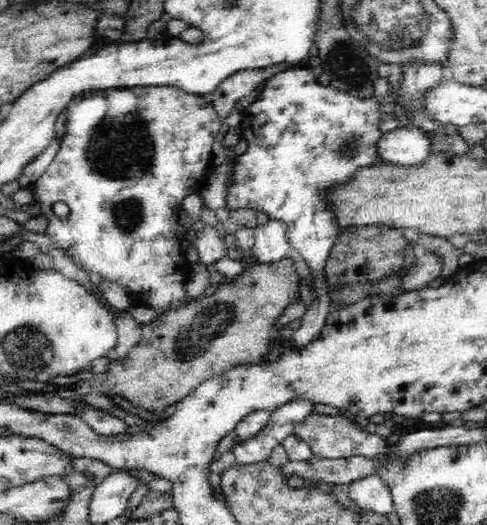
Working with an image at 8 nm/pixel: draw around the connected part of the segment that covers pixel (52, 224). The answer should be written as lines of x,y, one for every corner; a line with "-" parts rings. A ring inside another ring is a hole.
167,86
89,90
73,99
64,112
66,113
66,131
60,139
59,151
47,169
37,178
37,181
34,181
35,184
32,187
34,194
39,196
41,201
41,214
44,214
49,222
45,234
57,248
64,251
66,256
71,257
73,264
79,264
83,270
87,270
89,273
98,273
102,279
115,281
115,283
127,287
132,298
141,297
145,301
145,306
153,307
159,315
187,304
185,281
188,279
191,264
185,257
187,253
185,244
178,239
179,213
182,211
183,199
202,190
211,170
211,147
213,147
213,139
219,133
222,124
222,119
213,105
212,94
193,95
181,89
-
57,202
69,206
69,217
66,220
60,220
53,212
53,205

